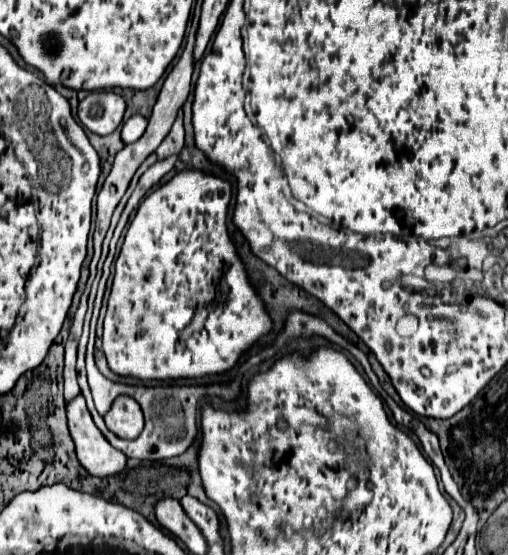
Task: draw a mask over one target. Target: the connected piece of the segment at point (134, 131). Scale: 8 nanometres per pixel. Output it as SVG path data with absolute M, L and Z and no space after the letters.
M134 114L132 118L128 118L126 124L124 124L124 128L122 128L122 140L124 140L124 144L136 142L144 134L146 126L148 126L148 118L144 118L140 114Z

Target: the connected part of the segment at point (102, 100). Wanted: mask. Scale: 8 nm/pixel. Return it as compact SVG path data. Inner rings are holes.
M114 90L90 92L78 106L80 122L98 136L112 134L124 118L126 100Z

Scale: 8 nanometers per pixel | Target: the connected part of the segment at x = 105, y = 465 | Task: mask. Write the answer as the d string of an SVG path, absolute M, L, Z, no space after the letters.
M82 394L66 404L66 412L68 428L76 444L76 456L84 470L98 478L120 474L126 468L128 458L120 450L110 446L104 434L96 428Z

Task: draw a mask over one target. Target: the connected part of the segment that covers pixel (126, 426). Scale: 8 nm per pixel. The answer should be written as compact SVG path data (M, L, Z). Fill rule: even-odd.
M118 396L104 416L104 422L108 430L112 430L118 438L128 438L134 440L142 428L144 428L144 418L138 402L130 396Z

